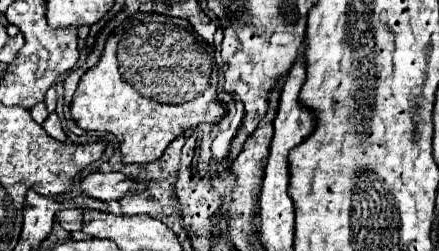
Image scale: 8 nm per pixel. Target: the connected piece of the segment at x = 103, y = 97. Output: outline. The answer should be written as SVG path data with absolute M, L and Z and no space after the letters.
M115 30L107 38L97 66L81 76L73 94L71 116L83 130L105 130L115 134L123 150L123 164L153 162L161 158L163 150L187 128L195 128L203 122L215 124L223 118L225 108L217 96L199 96L199 100L191 100L191 104L161 104L153 100L153 96L139 96L139 92L119 76L119 40L123 40L123 32L117 36Z

